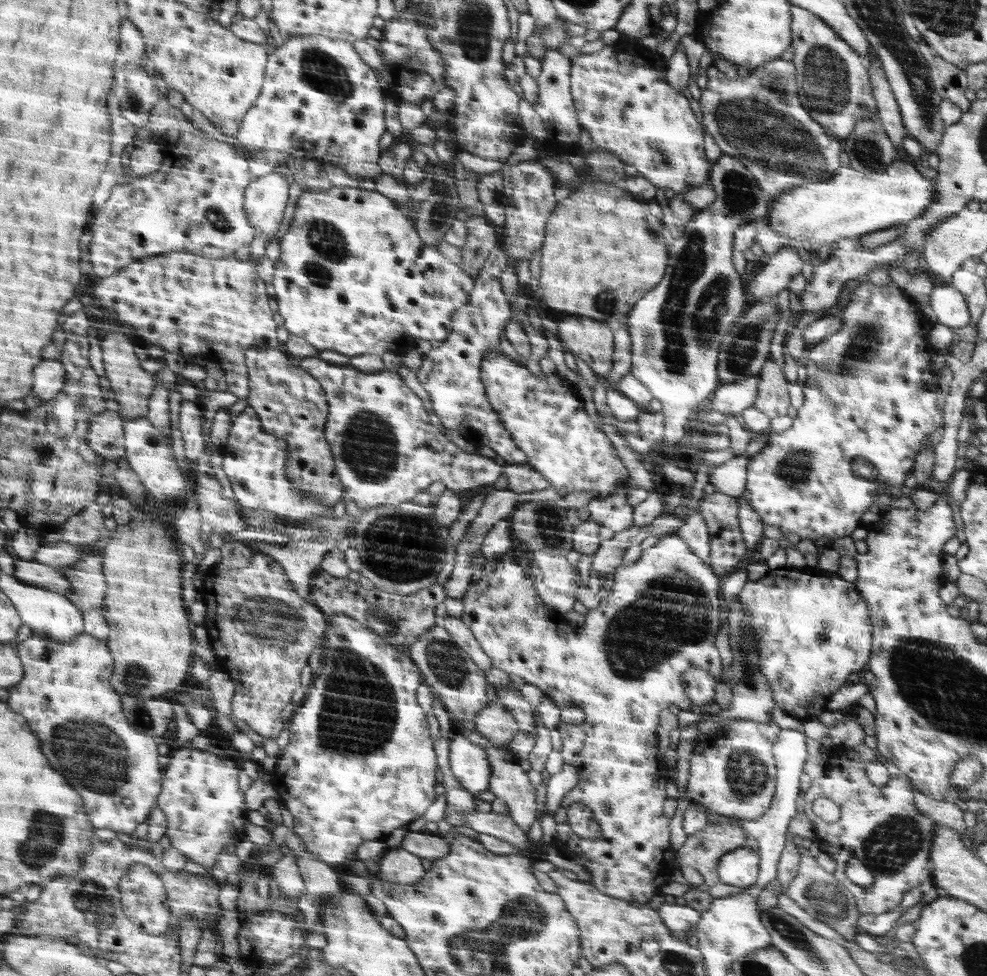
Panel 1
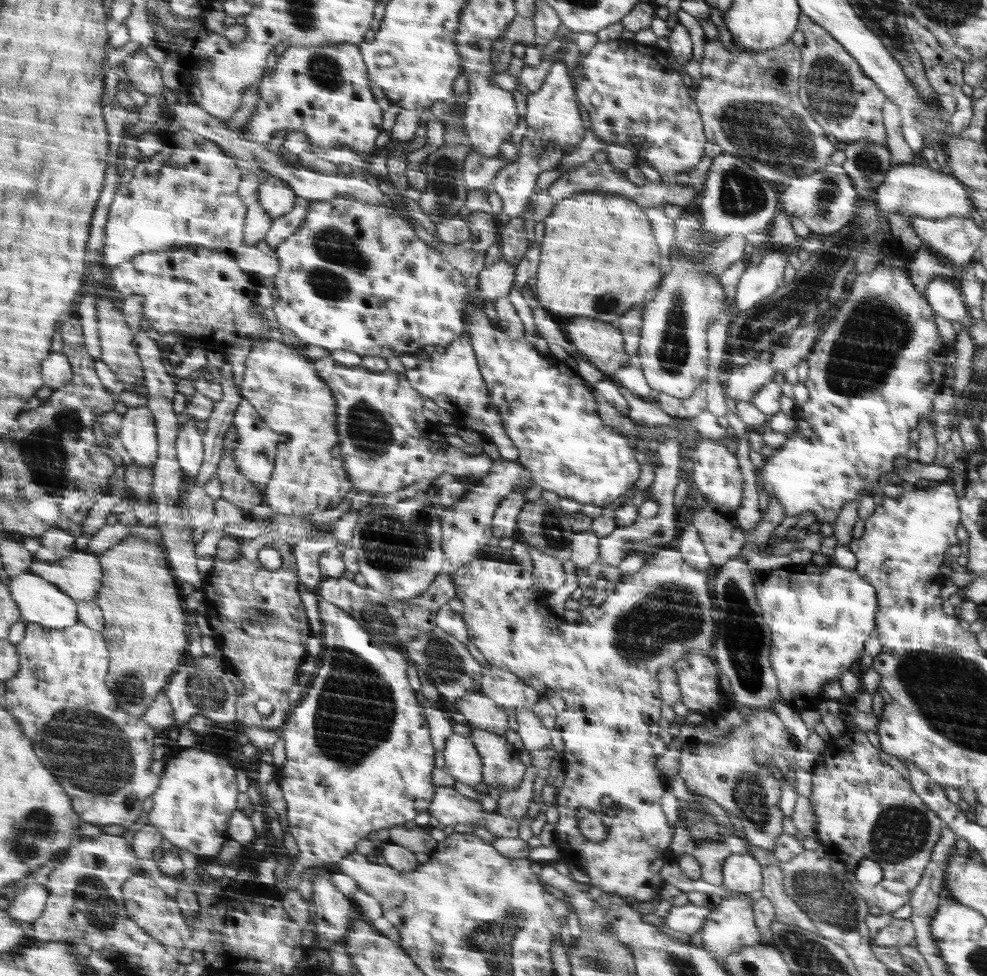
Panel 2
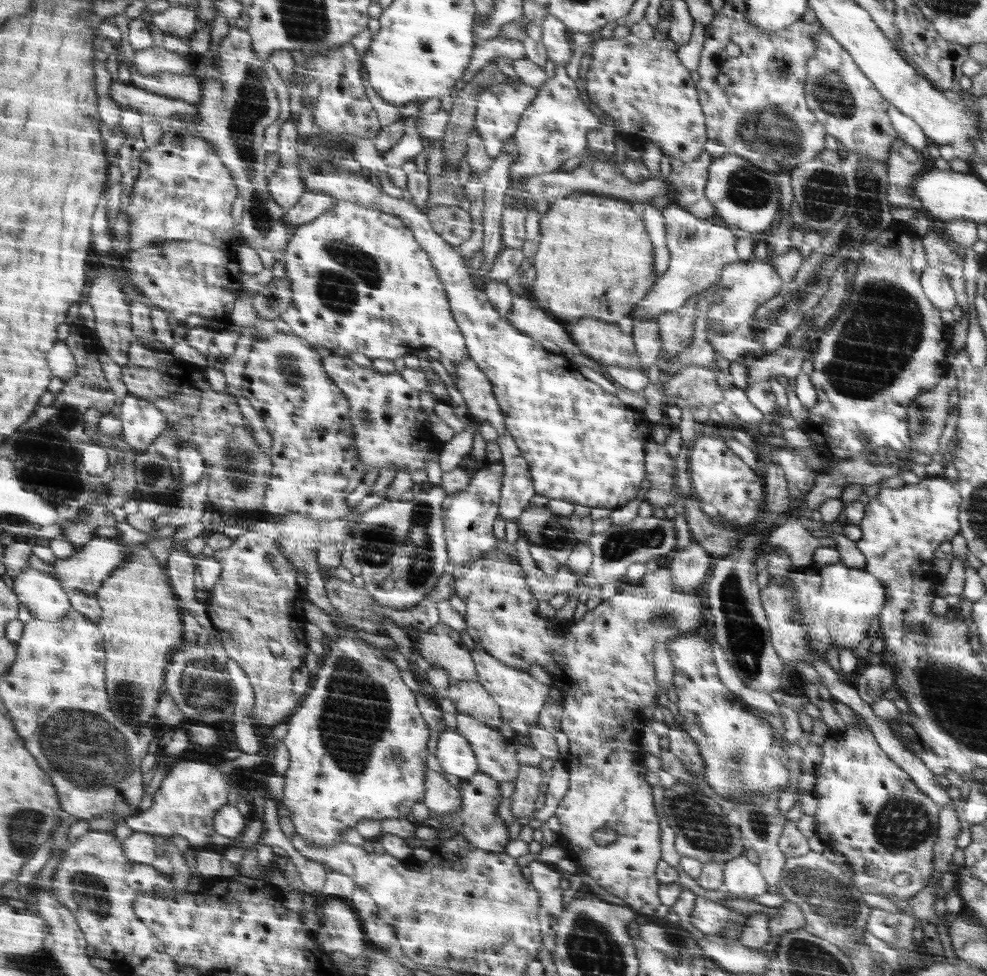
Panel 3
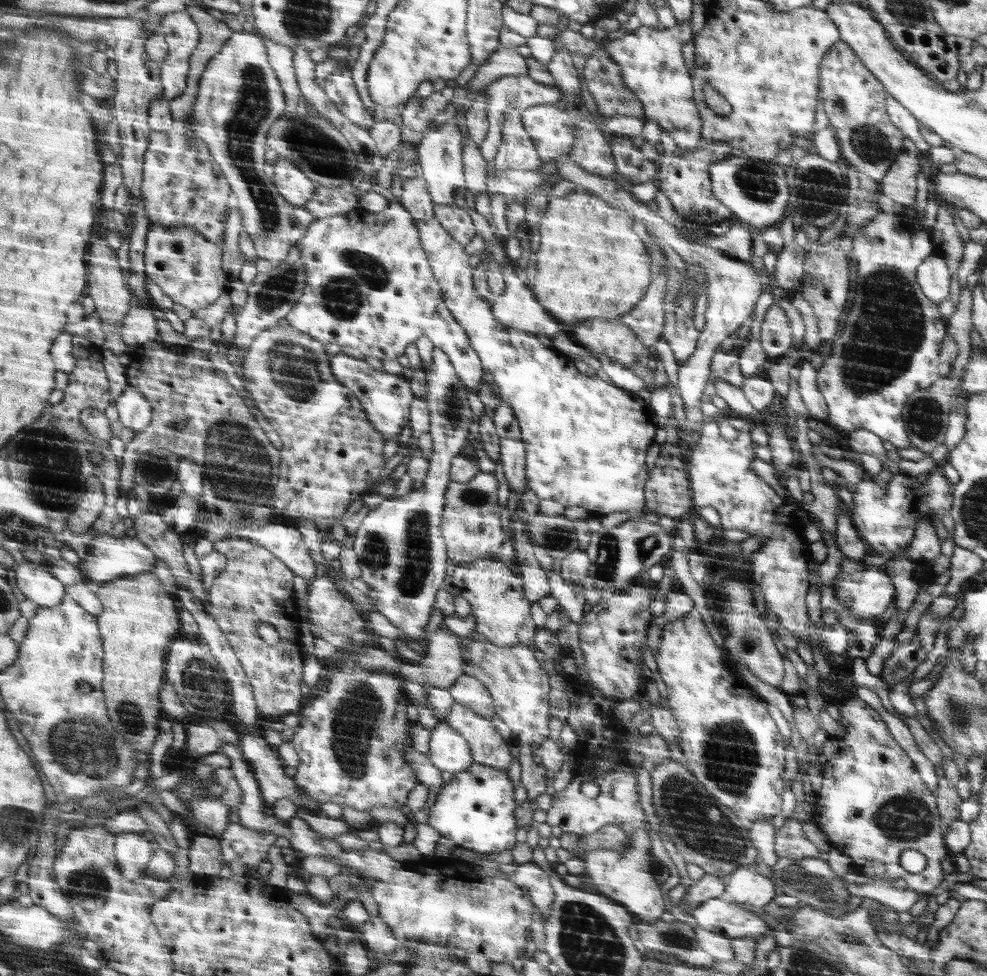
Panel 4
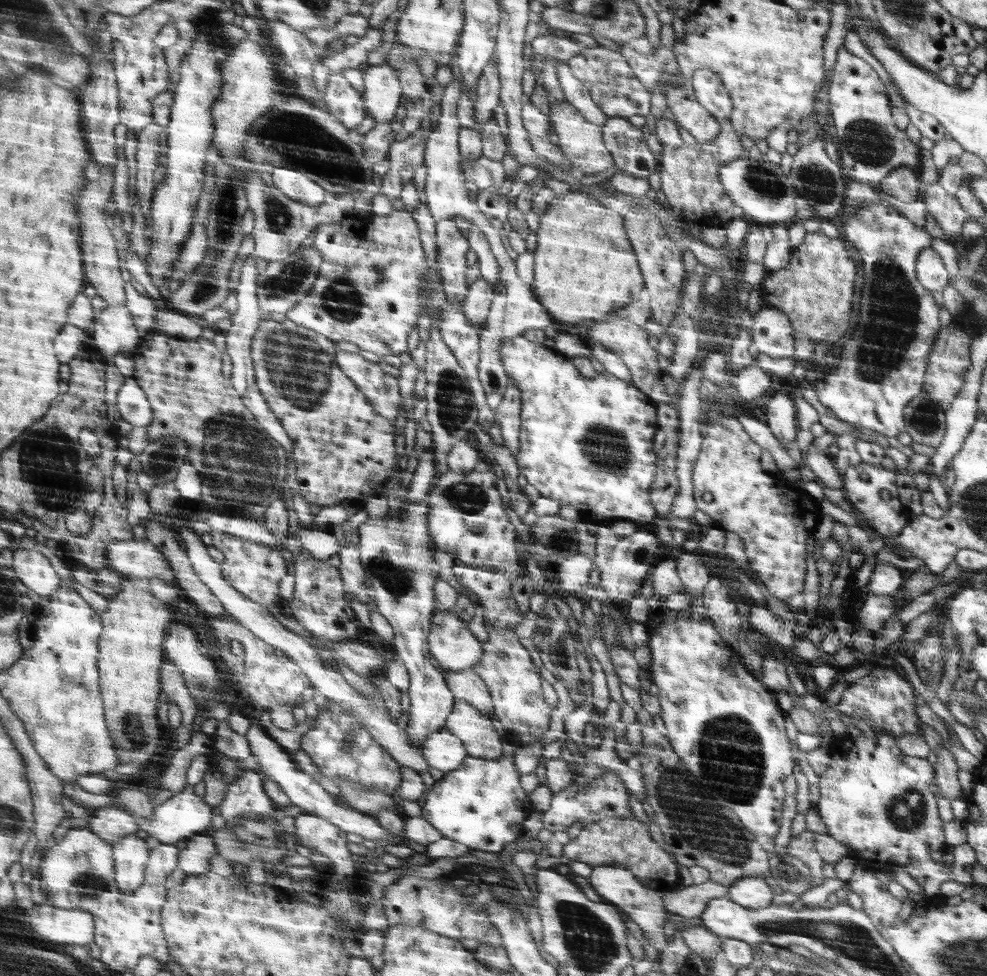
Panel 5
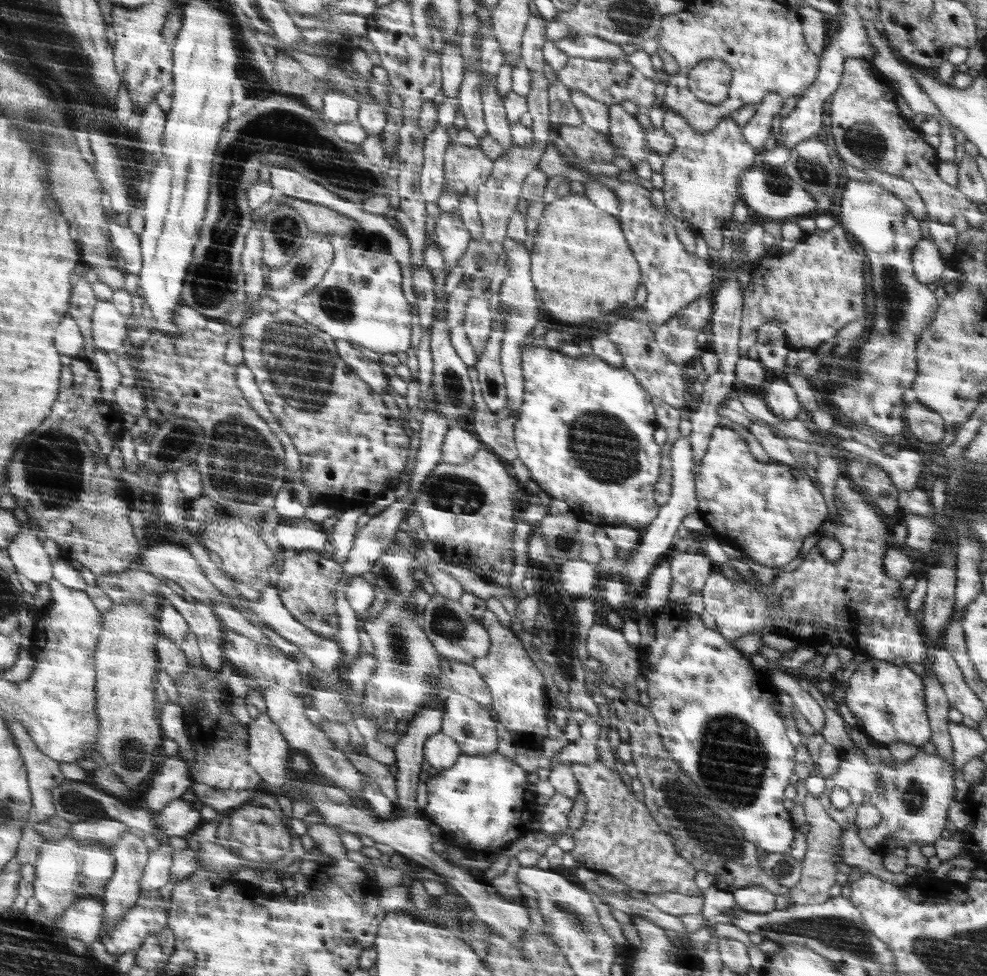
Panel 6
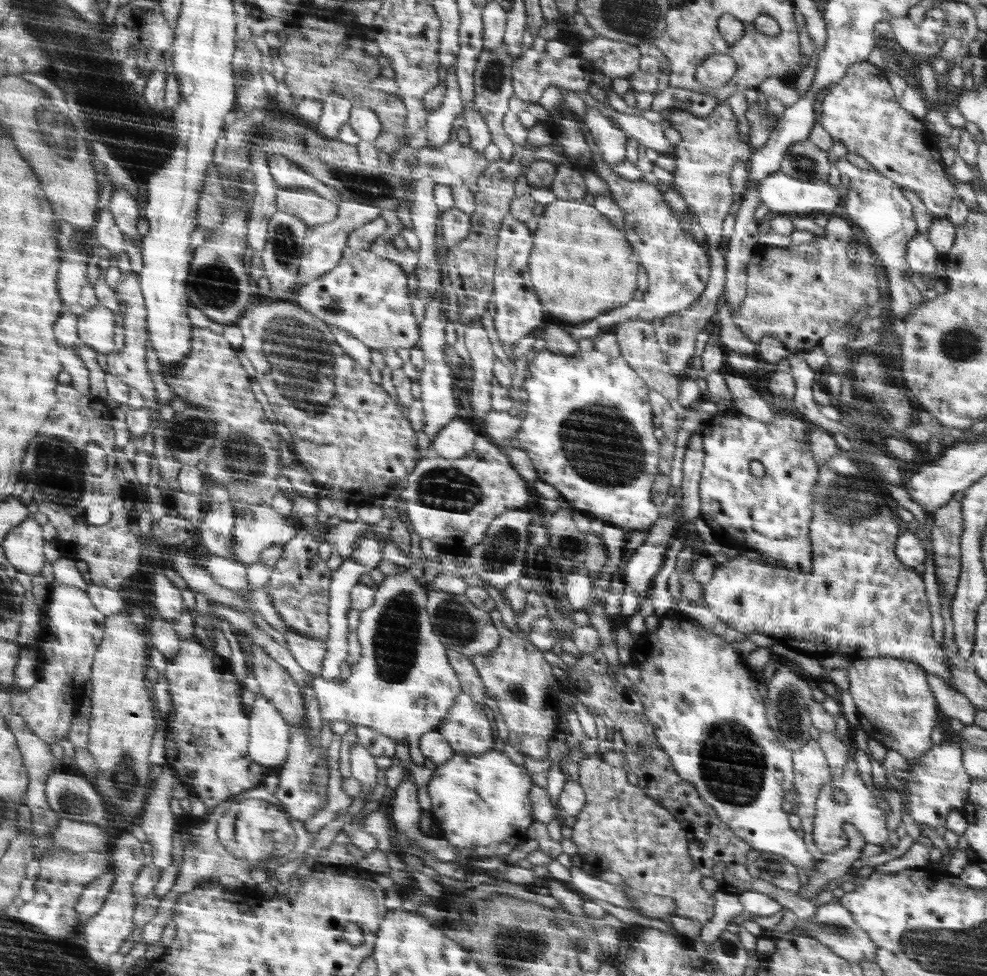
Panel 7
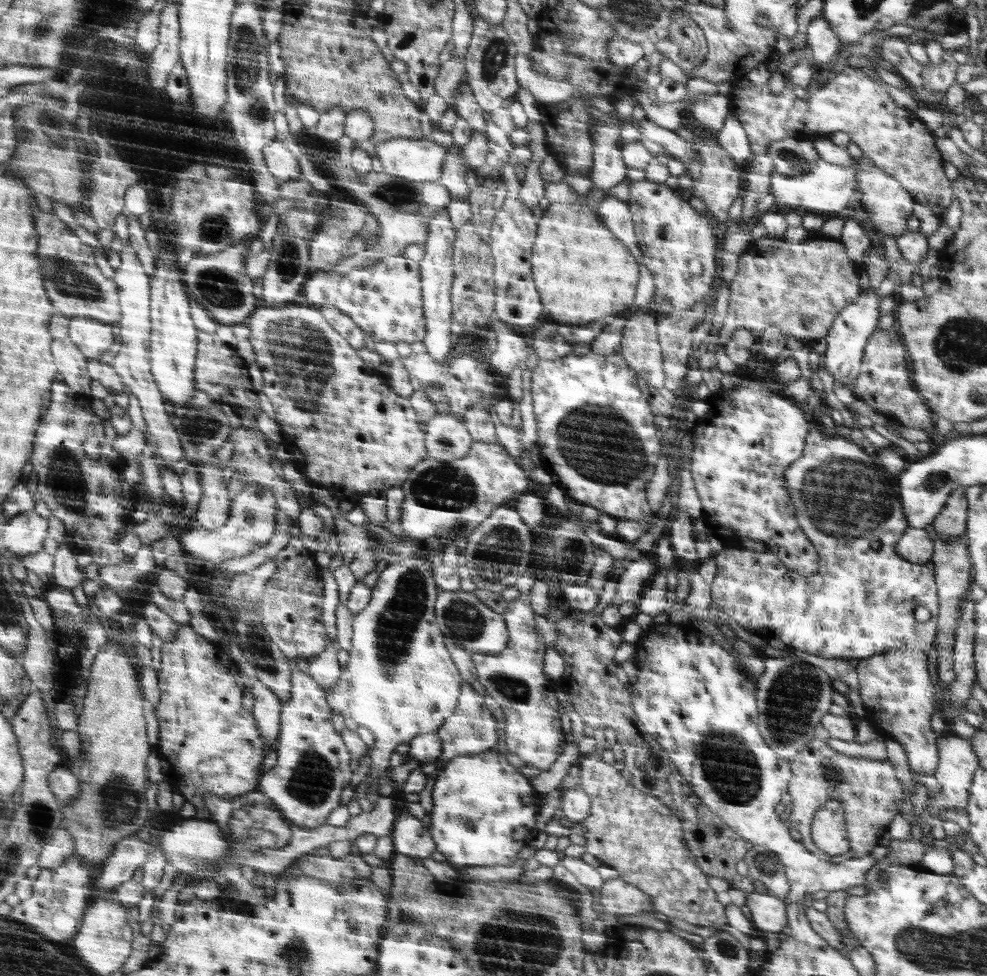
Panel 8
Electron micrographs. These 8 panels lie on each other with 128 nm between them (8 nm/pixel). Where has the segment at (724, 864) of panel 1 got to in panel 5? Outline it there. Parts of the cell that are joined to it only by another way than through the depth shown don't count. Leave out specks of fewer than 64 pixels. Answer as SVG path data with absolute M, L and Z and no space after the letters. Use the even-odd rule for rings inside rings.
M746 876L729 886L727 897L744 908L759 909L772 904L773 894L764 879Z

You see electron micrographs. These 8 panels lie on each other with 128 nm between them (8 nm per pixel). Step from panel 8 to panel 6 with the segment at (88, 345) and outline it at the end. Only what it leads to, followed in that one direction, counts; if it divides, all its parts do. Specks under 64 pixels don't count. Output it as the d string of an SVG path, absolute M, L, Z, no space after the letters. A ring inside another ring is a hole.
M99 301L93 316L93 338L98 349L121 353L131 331L127 318L113 301Z

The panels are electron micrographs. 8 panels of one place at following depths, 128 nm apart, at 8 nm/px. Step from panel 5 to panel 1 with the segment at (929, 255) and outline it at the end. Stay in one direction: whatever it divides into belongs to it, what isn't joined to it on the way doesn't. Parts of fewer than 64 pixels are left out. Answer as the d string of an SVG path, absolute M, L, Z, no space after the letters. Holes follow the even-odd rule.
M935 285L930 295L929 305L937 322L953 328L971 324L968 305L963 294L950 285Z

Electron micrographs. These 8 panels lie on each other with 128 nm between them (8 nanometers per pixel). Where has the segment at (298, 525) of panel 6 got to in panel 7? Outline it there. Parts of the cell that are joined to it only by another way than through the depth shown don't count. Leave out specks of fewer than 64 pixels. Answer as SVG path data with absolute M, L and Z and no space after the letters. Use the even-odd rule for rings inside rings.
M236 504L237 528L235 538L232 538L232 550L246 566L259 562L265 548L272 544L284 545L295 538L298 530L291 517L272 510L268 504L252 508L244 506L246 504Z

